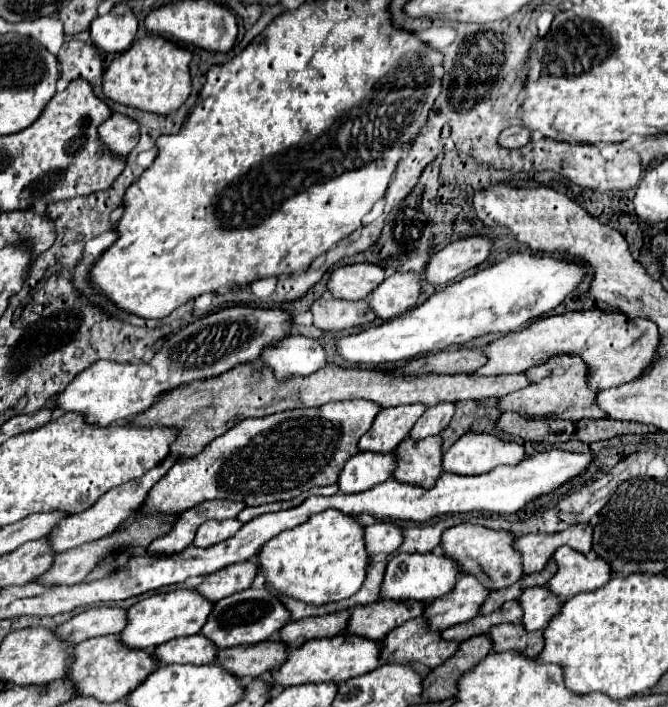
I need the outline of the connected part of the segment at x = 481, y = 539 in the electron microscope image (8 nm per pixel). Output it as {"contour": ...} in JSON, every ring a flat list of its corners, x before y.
{"contour":[[461,523,451,529,445,529,441,535,443,557,453,559,459,565,459,571,465,575,477,577,489,591,497,591,503,587,513,585,517,579,523,577,523,565,519,553,513,549,513,535,507,531,493,531,481,525]]}

